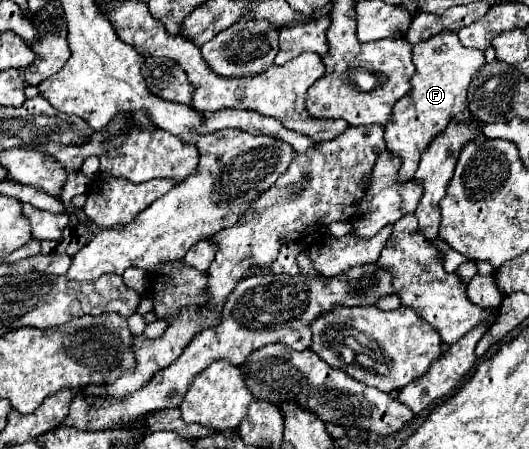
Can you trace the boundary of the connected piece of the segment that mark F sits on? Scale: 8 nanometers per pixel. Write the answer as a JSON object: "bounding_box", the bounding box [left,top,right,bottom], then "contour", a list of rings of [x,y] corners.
{"bounding_box":[384,33,486,183],"contour":[[[438,33],[430,41],[416,43],[412,49],[412,61],[416,65],[416,73],[410,79],[412,89],[396,101],[392,119],[384,125],[384,141],[388,151],[402,159],[402,165],[398,169],[400,183],[406,183],[414,177],[418,161],[428,145],[448,127],[456,113],[466,111],[468,85],[474,75],[486,65],[484,53],[480,53],[478,49],[462,47],[456,33]]]}

